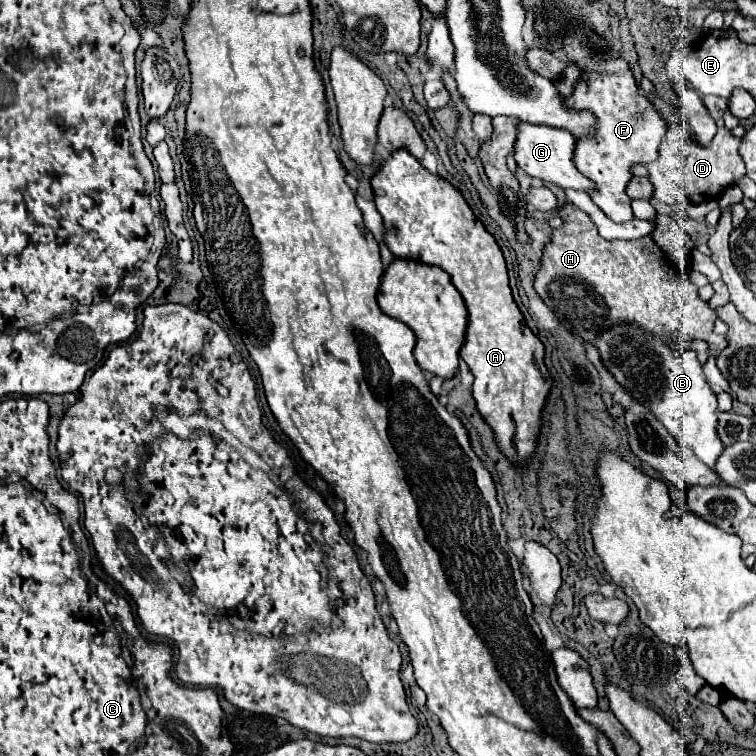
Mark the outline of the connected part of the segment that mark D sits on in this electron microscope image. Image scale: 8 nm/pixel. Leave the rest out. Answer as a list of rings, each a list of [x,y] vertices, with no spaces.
[[[650,96],[650,102],[654,104],[654,108],[660,112],[660,116],[666,120],[668,124],[668,132],[664,142],[660,144],[660,152],[658,158],[644,164],[644,168],[648,170],[648,178],[654,184],[654,198],[676,206],[676,204],[684,204],[684,198],[688,198],[690,204],[700,204],[700,202],[710,202],[710,200],[718,200],[726,188],[734,186],[744,174],[744,162],[742,156],[738,154],[738,146],[740,146],[740,138],[732,136],[728,128],[718,128],[714,140],[708,146],[702,146],[700,142],[696,142],[692,138],[690,126],[680,118],[680,112],[674,104],[662,100],[660,96]]]

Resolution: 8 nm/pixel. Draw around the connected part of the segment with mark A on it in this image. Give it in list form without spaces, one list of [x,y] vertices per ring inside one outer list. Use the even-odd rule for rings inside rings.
[[[406,148],[392,152],[380,166],[380,170],[370,180],[376,200],[376,210],[380,212],[386,226],[396,226],[398,234],[386,234],[382,240],[386,248],[398,258],[416,258],[424,264],[438,266],[452,276],[452,284],[462,294],[468,308],[468,328],[460,356],[470,366],[474,374],[474,400],[482,418],[492,426],[500,450],[516,464],[524,464],[534,452],[536,436],[540,430],[540,412],[552,380],[544,366],[544,346],[524,324],[524,316],[518,310],[512,290],[508,286],[508,272],[502,252],[492,234],[486,232],[482,222],[474,216],[472,208],[464,200],[462,192],[454,188],[442,176],[430,174]]]

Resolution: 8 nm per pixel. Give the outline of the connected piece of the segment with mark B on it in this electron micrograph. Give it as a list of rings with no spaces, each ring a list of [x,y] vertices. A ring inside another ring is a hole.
[[[618,324],[600,332],[592,342],[602,358],[602,364],[616,378],[616,382],[648,412],[652,412],[666,430],[676,438],[678,446],[690,448],[704,464],[714,468],[724,452],[716,434],[716,394],[712,392],[694,350],[682,350],[680,356],[674,348],[660,338],[642,330],[638,324]]]

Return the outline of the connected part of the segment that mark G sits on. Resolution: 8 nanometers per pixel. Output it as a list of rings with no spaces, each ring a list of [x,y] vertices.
[[[522,122],[518,128],[518,140],[514,144],[514,158],[518,166],[532,178],[556,184],[560,188],[574,188],[590,194],[596,190],[596,184],[576,168],[574,150],[576,150],[576,138],[570,132],[564,132],[562,128],[532,126],[528,122]]]

